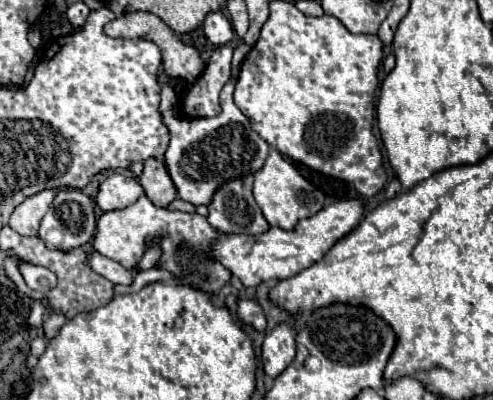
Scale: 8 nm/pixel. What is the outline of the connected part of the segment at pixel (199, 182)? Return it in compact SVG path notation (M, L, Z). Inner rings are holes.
M227 81L221 89L221 113L211 119L181 119L177 115L175 93L171 85L163 85L161 89L161 113L163 121L169 127L171 143L165 153L165 167L173 185L177 189L177 197L189 201L193 205L207 205L211 201L211 193L227 179L255 173L261 169L267 159L269 145L263 141L249 125L247 117L233 103L235 81Z

